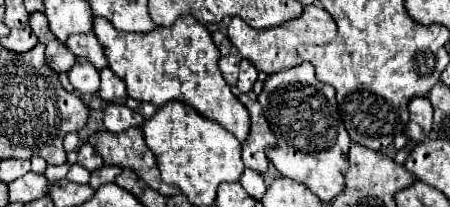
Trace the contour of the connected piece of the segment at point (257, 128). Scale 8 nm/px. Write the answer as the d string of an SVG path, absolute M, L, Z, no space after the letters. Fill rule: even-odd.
M249 90L245 94L239 94L239 100L241 100L241 104L245 104L245 108L251 114L251 134L243 142L243 164L245 164L245 168L265 174L269 168L265 150L275 146L275 136L257 102L257 94L253 90Z

